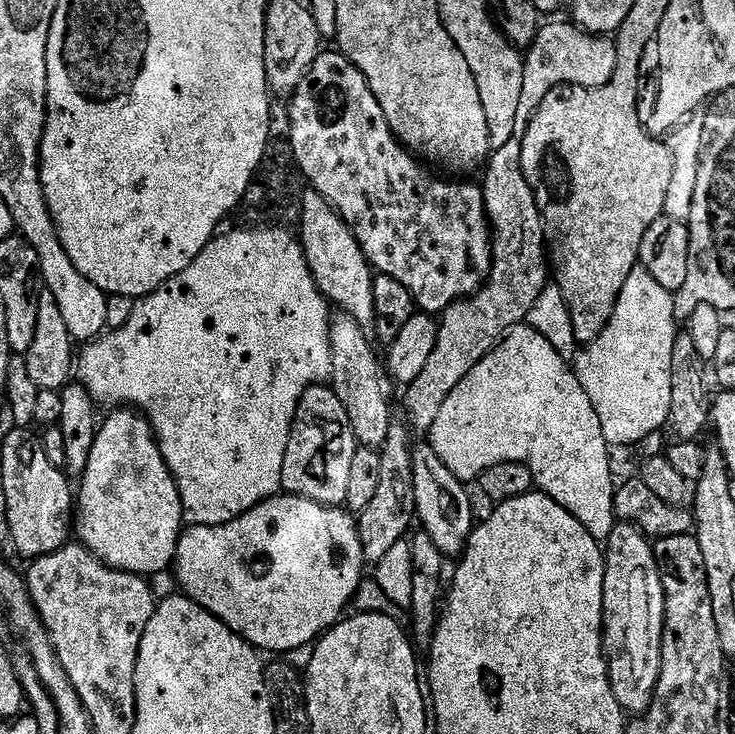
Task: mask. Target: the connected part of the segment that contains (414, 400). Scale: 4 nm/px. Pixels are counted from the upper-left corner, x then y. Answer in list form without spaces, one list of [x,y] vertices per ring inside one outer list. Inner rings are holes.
[[[575,23],[548,24],[539,29],[534,42],[524,56],[522,94],[518,101],[518,119],[514,122],[514,138],[506,146],[495,149],[487,161],[488,173],[482,179],[484,205],[488,211],[491,229],[492,269],[484,285],[472,296],[455,300],[439,317],[438,342],[434,346],[426,367],[412,384],[407,385],[404,412],[418,431],[427,433],[442,410],[442,402],[499,346],[501,340],[527,321],[530,306],[550,282],[550,268],[546,263],[546,233],[542,212],[530,199],[526,178],[518,174],[520,140],[526,134],[532,115],[538,110],[542,98],[559,84],[577,84],[583,88],[597,88],[614,74],[616,42],[608,36],[594,36],[577,28]]]

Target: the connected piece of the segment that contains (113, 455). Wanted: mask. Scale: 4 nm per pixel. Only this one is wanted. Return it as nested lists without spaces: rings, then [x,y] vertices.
[[[112,410],[109,412],[112,413],[105,420],[103,417],[102,423],[99,425],[96,437],[94,438],[94,450],[90,450],[90,462],[86,462],[86,474],[79,477],[78,480],[78,511],[74,516],[74,532],[75,535],[80,535],[77,536],[79,543],[83,544],[89,552],[94,553],[104,564],[118,569],[119,572],[129,572],[135,576],[151,578],[167,573],[173,567],[176,558],[176,547],[180,541],[181,531],[186,524],[182,498],[180,497],[178,486],[174,482],[174,478],[162,458],[160,443],[157,442],[156,437],[152,434],[152,425],[149,424],[147,416],[136,410]]]

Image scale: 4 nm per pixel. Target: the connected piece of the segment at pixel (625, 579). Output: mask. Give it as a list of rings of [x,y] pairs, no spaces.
[[[617,523],[615,530],[608,535],[604,548],[604,589],[602,590],[602,606],[604,607],[604,660],[608,663],[610,686],[614,690],[614,698],[624,707],[625,713],[643,714],[652,704],[654,690],[658,686],[660,667],[662,666],[662,638],[664,637],[664,615],[666,614],[666,598],[660,576],[660,562],[656,559],[653,541],[642,533],[638,527],[629,523]]]

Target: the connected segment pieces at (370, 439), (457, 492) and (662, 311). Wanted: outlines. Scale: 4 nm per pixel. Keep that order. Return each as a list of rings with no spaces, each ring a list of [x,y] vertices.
[[[343,314],[331,317],[328,325],[328,337],[332,347],[332,375],[330,386],[338,394],[338,402],[346,410],[346,418],[350,418],[350,430],[354,430],[357,445],[365,448],[379,449],[386,442],[386,434],[390,434],[390,426],[394,423],[392,408],[388,405],[388,392],[384,389],[386,372],[382,360],[368,342],[365,329],[354,322],[354,318]]]
[[[417,443],[412,449],[412,469],[414,470],[414,502],[416,514],[422,530],[432,539],[434,546],[446,558],[456,558],[468,546],[474,527],[472,497],[465,481],[459,480],[438,458],[431,443]]]
[[[637,266],[630,278],[626,278],[626,286],[622,286],[622,294],[614,306],[614,314],[606,330],[602,330],[602,334],[598,334],[592,344],[581,347],[574,361],[578,382],[582,382],[582,390],[586,390],[598,414],[598,422],[602,422],[602,434],[610,446],[635,446],[646,434],[663,429],[668,424],[672,359],[677,335],[678,321],[673,293],[662,290],[662,286],[654,282],[654,278],[650,278],[644,268]]]

